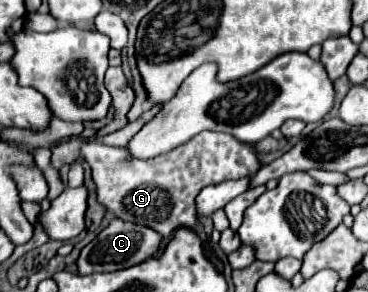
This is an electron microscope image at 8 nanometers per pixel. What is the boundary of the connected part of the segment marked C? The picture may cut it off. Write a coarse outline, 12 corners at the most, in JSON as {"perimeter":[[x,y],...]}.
{"perimeter":[[113,219],[77,259],[81,275],[153,257],[161,235]]}

